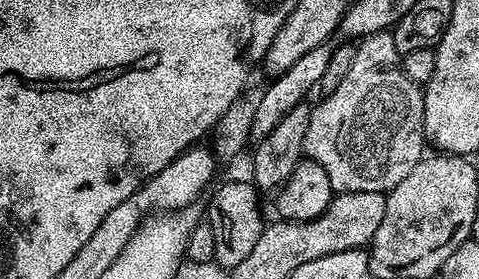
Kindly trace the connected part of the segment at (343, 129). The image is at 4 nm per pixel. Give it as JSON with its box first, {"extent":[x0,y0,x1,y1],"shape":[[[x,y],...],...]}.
{"extent":[304,32,426,194],"shape":[[[391,32],[375,33],[369,37],[363,38],[356,45],[356,54],[354,55],[354,63],[350,63],[350,71],[346,71],[346,79],[342,79],[342,83],[338,83],[338,87],[334,87],[332,93],[327,94],[323,98],[325,101],[313,108],[310,115],[310,123],[306,127],[306,139],[304,140],[304,151],[309,161],[316,161],[322,167],[322,171],[326,171],[326,175],[330,175],[330,183],[332,184],[333,194],[337,193],[357,193],[358,191],[378,191],[387,194],[389,189],[398,187],[398,183],[402,183],[402,179],[406,179],[406,175],[410,175],[410,171],[414,171],[414,167],[419,161],[423,161],[426,156],[426,138],[424,135],[424,95],[421,86],[415,85],[402,68],[402,54],[394,47],[394,39]]]}

